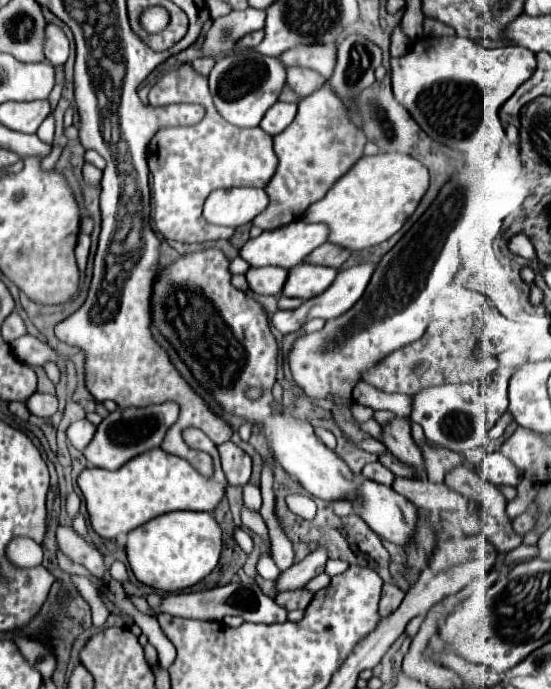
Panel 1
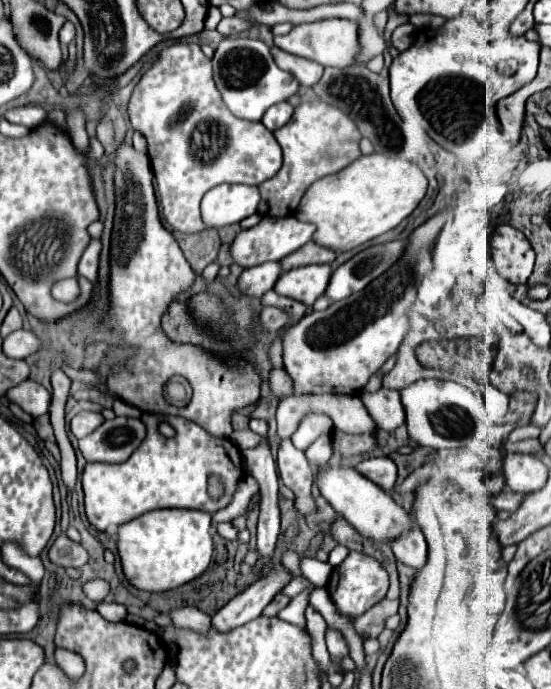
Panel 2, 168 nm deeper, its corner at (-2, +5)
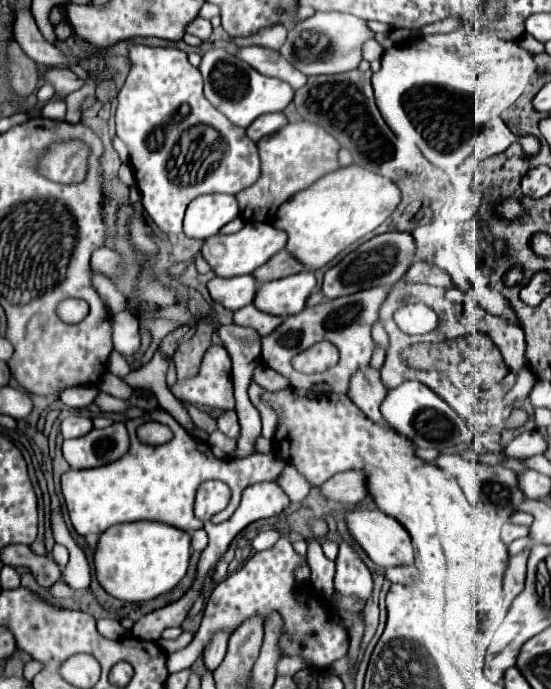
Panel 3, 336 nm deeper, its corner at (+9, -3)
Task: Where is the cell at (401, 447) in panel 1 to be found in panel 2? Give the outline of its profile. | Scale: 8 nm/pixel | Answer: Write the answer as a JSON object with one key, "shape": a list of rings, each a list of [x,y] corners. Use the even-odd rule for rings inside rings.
{"shape":[[[380,387],[376,393],[360,395],[364,401],[370,417],[376,421],[378,429],[396,431],[400,425],[406,423],[406,411],[400,401],[400,393]]]}

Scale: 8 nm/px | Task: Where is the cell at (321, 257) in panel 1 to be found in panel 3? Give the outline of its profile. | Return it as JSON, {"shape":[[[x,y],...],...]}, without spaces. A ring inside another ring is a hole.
{"shape":[[[281,251],[277,253],[277,257],[271,257],[265,265],[261,265],[261,269],[257,269],[257,273],[251,273],[251,275],[257,279],[257,283],[267,283],[281,277],[289,277],[293,273],[301,273],[301,271],[305,271],[305,267],[287,251]]]}

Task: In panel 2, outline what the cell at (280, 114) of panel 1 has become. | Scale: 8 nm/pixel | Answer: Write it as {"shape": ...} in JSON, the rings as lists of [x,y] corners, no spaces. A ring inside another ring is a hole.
{"shape":[[[282,101],[282,103],[272,105],[272,107],[264,113],[262,123],[264,123],[270,131],[276,131],[276,129],[280,129],[282,125],[286,125],[286,123],[290,121],[292,113],[294,113],[294,107],[292,107],[288,101]]]}

